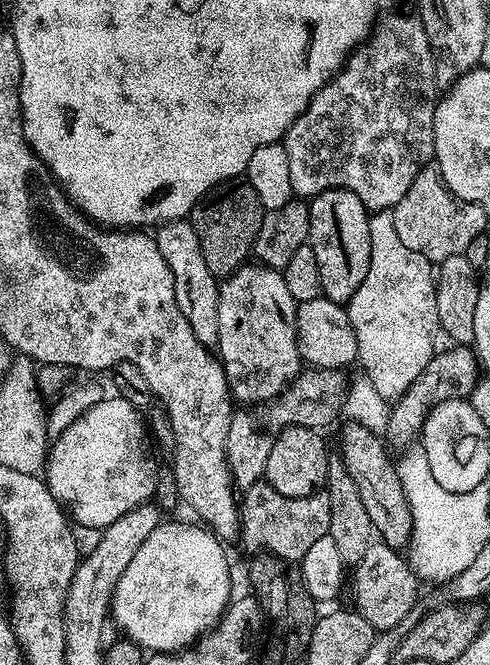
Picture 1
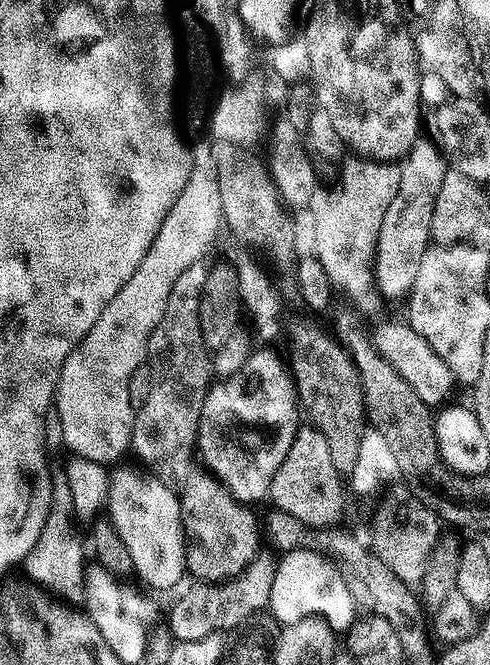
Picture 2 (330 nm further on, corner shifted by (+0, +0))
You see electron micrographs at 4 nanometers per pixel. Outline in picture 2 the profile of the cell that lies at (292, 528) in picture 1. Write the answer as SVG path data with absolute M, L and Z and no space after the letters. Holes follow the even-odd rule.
M261 551L235 578L223 582L193 583L193 588L186 589L184 597L168 612L166 627L172 632L172 639L179 642L201 640L215 632L228 634L231 628L238 627L243 620L251 621L260 614L255 612L265 611L268 608L270 586L274 586L277 563L275 555L272 557L270 553Z

